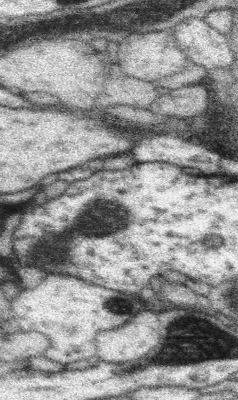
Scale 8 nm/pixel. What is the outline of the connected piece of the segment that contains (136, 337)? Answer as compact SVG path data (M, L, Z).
M144 310L119 328L98 332L95 344L104 362L123 363L146 356L160 342L156 312Z

